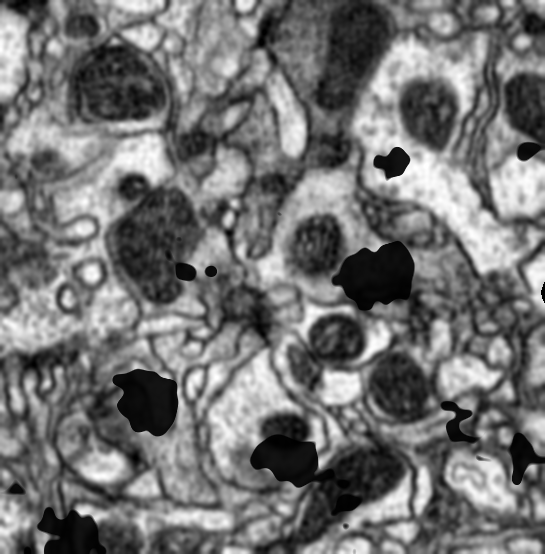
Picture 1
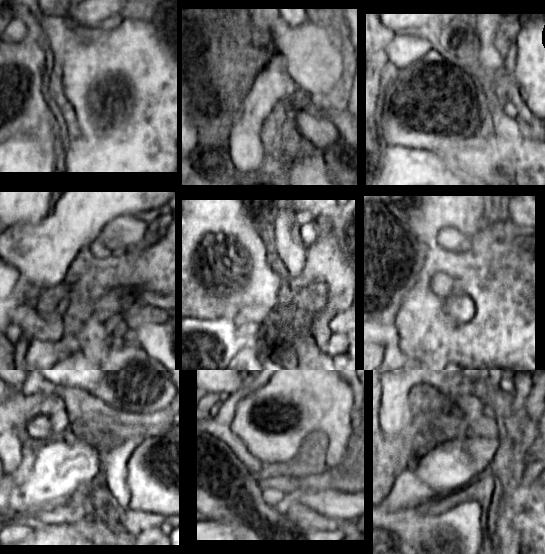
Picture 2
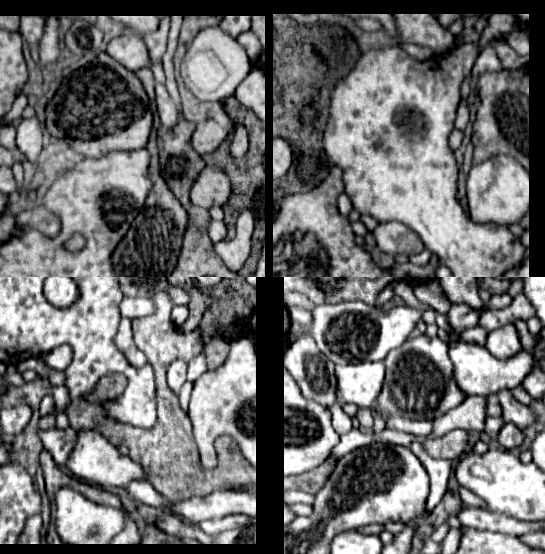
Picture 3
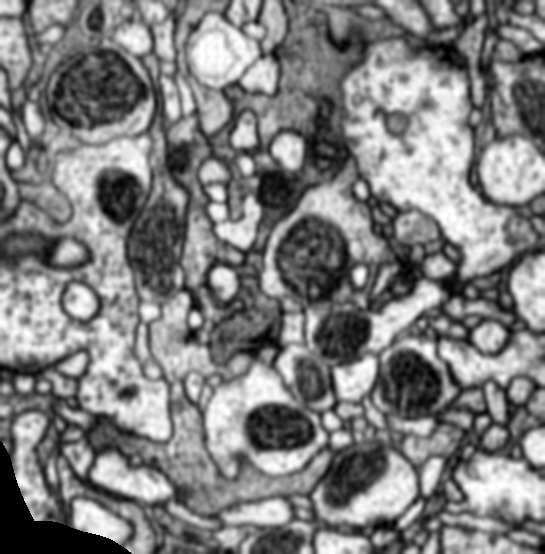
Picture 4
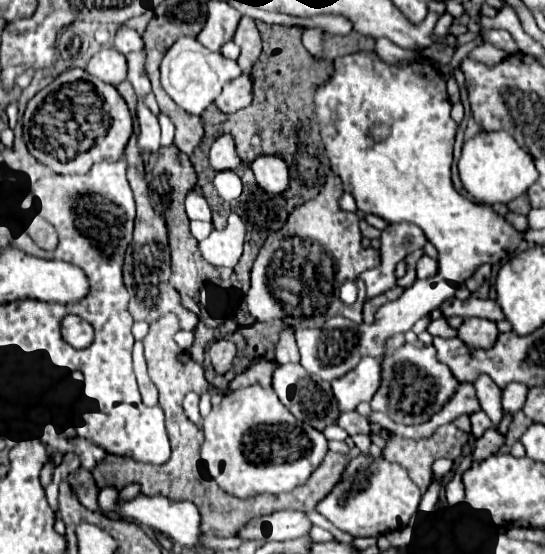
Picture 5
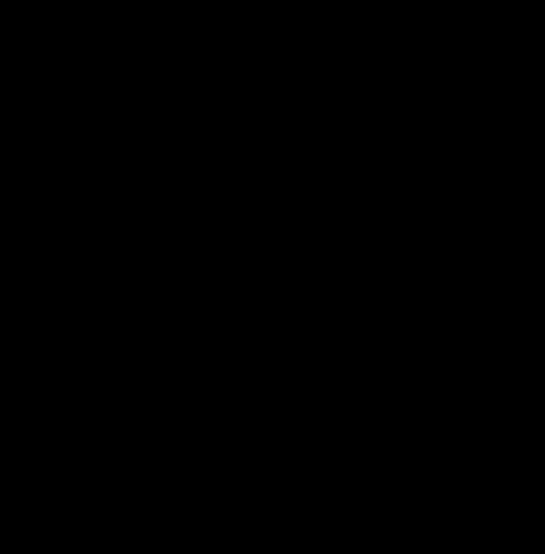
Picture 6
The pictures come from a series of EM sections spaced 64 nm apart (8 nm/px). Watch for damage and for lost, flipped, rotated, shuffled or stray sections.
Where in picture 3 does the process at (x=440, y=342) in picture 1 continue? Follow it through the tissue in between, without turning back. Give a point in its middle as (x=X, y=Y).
(x=460, y=318)

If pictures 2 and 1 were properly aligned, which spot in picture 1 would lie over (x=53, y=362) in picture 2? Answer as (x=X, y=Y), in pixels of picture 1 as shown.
(x=484, y=355)

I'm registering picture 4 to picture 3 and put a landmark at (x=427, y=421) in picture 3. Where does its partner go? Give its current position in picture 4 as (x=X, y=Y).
(x=416, y=422)

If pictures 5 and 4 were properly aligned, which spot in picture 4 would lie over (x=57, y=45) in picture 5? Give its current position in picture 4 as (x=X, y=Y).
(x=81, y=16)

